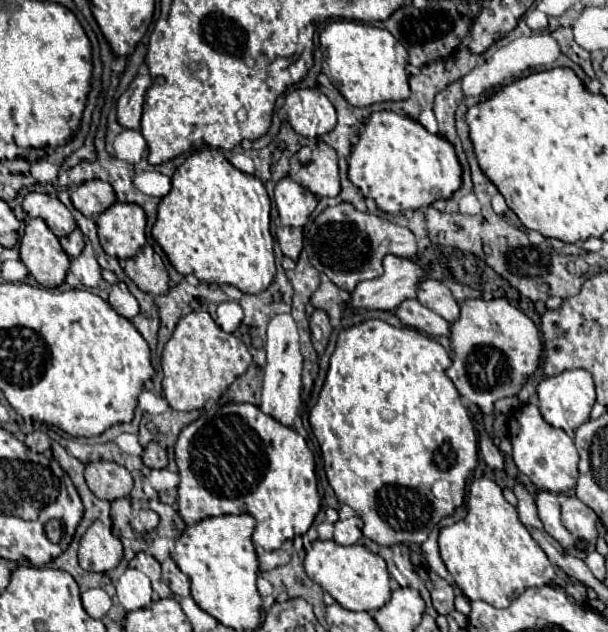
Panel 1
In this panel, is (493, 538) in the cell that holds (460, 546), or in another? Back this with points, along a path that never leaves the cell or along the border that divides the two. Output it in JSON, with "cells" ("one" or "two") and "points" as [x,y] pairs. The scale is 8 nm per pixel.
{"cells":"one","points":[[471,539]]}

